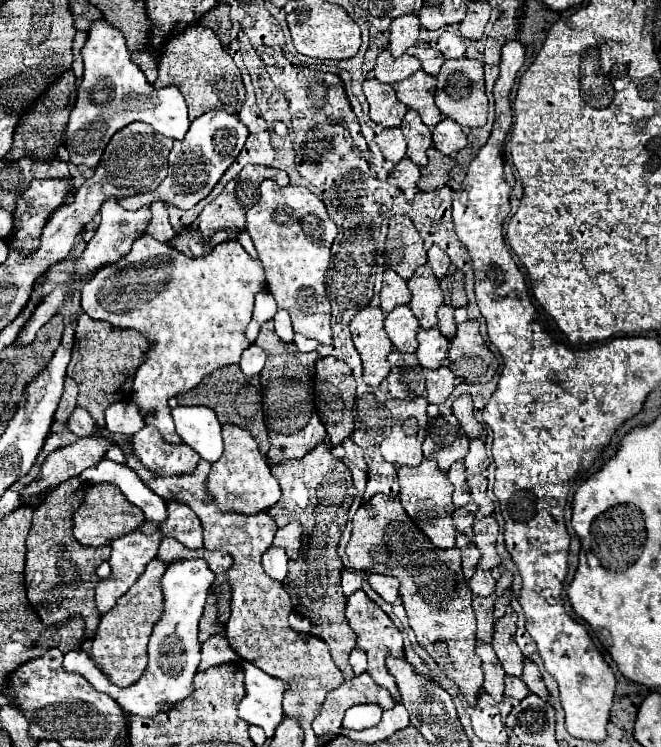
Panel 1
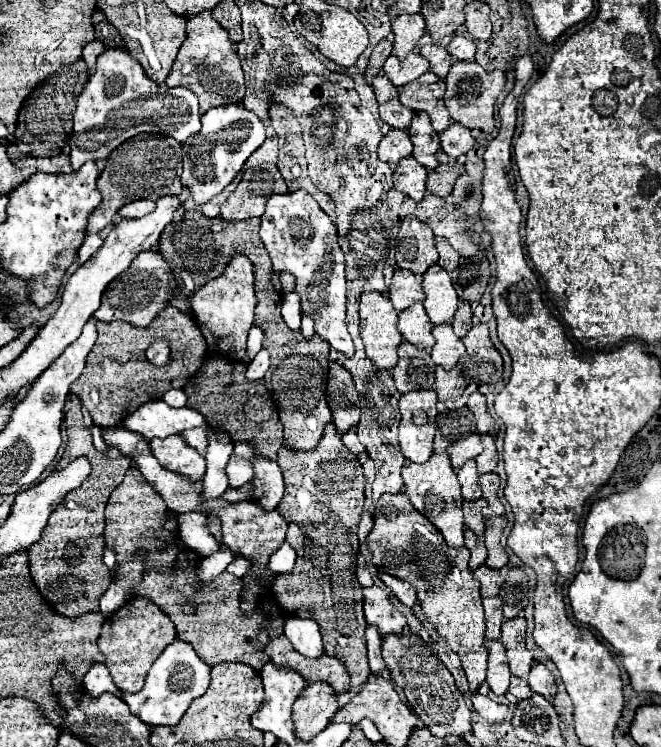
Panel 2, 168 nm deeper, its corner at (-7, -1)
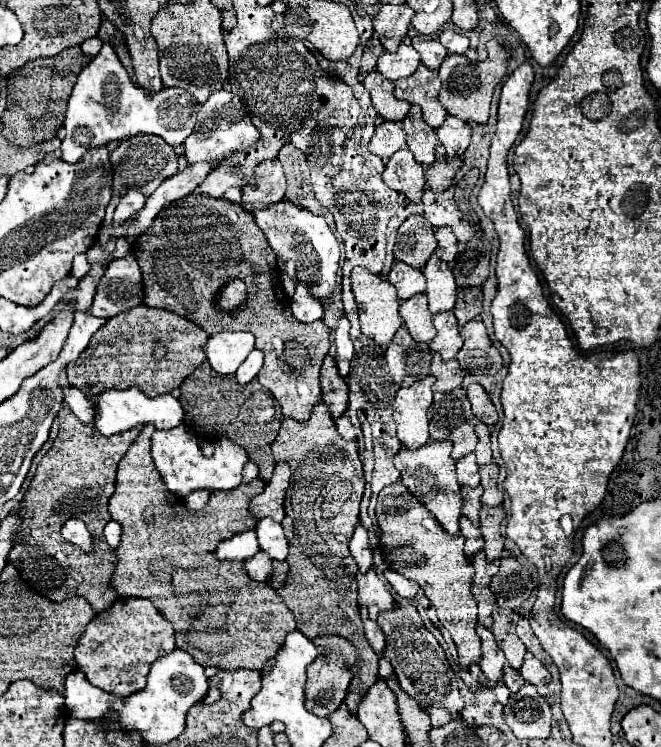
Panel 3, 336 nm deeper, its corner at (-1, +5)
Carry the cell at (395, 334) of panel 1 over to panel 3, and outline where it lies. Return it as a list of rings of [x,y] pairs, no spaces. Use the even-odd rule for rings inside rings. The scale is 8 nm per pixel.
[[[415,294],[409,300],[401,302],[399,314],[411,334],[417,342],[431,342],[435,338],[435,328],[433,328],[433,316],[429,314],[427,308],[427,296],[425,294]]]

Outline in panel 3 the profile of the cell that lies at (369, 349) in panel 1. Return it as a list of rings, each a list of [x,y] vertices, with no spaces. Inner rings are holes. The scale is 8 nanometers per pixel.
[[[355,268],[351,272],[351,286],[353,286],[355,302],[357,302],[357,308],[359,308],[361,332],[365,336],[373,338],[379,346],[387,346],[391,342],[391,338],[395,336],[395,332],[399,330],[399,326],[403,324],[403,320],[399,316],[399,300],[397,300],[395,288],[387,280],[371,274],[365,268]]]

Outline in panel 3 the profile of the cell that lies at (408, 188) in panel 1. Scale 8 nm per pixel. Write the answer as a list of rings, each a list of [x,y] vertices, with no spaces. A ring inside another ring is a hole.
[[[399,150],[389,158],[383,170],[383,180],[391,190],[405,194],[409,200],[413,202],[421,200],[421,194],[425,188],[423,166],[415,162],[409,150]]]

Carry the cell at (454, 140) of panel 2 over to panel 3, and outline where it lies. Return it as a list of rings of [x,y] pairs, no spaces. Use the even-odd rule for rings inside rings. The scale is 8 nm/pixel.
[[[447,116],[435,132],[439,142],[445,146],[447,156],[463,156],[465,148],[471,142],[471,126],[455,116]]]

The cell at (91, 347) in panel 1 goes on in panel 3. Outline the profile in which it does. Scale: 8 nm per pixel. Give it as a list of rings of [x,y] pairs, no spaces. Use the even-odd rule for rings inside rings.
[[[139,304],[109,318],[105,326],[93,334],[83,354],[67,366],[67,380],[73,388],[85,392],[93,406],[97,406],[97,396],[107,390],[127,390],[135,386],[147,396],[167,394],[179,388],[179,384],[205,360],[205,344],[207,334],[197,324],[175,316],[175,312]],[[155,340],[161,340],[167,346],[167,356],[161,360],[153,358],[151,344]]]

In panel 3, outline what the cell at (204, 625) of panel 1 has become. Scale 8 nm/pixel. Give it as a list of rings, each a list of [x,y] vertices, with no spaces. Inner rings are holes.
[[[145,426],[139,438],[131,444],[117,468],[115,494],[109,498],[111,520],[121,524],[121,544],[115,548],[117,564],[111,578],[111,588],[119,596],[139,596],[155,604],[155,608],[173,624],[177,648],[189,652],[197,664],[215,668],[249,668],[263,670],[285,640],[285,634],[295,628],[291,610],[283,604],[277,592],[267,582],[255,582],[247,576],[243,562],[239,560],[217,560],[213,556],[217,544],[239,532],[255,528],[255,520],[249,516],[249,500],[263,492],[265,482],[257,478],[249,484],[239,484],[235,490],[217,490],[211,494],[209,504],[203,510],[191,512],[185,508],[183,498],[171,494],[157,472],[149,444],[155,426]]]

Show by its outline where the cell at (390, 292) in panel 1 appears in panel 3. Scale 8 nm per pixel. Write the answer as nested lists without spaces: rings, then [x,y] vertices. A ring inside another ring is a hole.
[[[395,262],[387,280],[397,288],[399,300],[407,300],[417,292],[425,292],[425,278],[421,270],[415,270],[405,262]]]

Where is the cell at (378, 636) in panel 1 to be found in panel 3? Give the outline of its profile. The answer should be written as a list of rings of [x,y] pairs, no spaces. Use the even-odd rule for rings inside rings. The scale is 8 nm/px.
[[[369,568],[367,574],[359,574],[357,576],[357,592],[359,592],[359,606],[369,610],[369,618],[377,620],[379,612],[391,610],[395,600],[391,596],[391,592],[385,588],[385,582],[381,578],[377,578],[375,570]]]

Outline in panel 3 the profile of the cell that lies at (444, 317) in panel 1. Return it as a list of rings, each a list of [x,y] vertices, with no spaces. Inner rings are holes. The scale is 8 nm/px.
[[[461,288],[457,294],[457,302],[453,308],[453,314],[459,322],[459,326],[463,326],[467,320],[473,320],[479,312],[481,312],[481,288]]]

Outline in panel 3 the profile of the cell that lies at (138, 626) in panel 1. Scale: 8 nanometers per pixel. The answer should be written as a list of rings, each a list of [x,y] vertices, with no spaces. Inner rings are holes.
[[[117,598],[109,610],[99,612],[79,638],[75,658],[87,680],[105,692],[129,696],[145,688],[151,662],[175,648],[173,626],[147,598]]]

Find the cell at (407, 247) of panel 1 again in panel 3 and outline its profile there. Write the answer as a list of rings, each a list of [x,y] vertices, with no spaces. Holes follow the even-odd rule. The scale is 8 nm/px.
[[[411,214],[397,230],[393,254],[399,262],[413,268],[423,268],[435,248],[437,240],[433,236],[433,226],[423,216]]]

